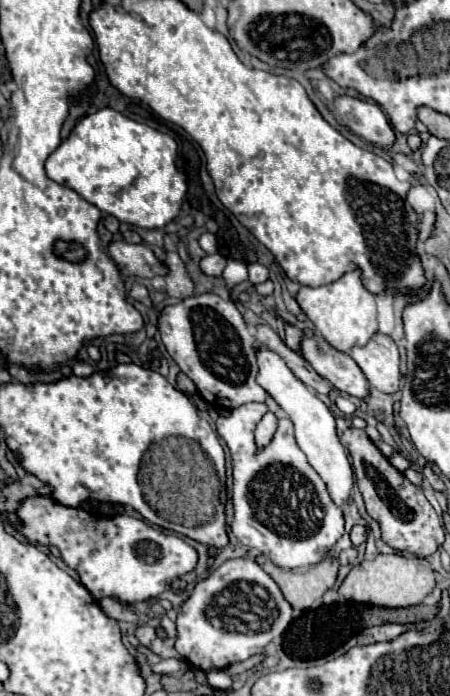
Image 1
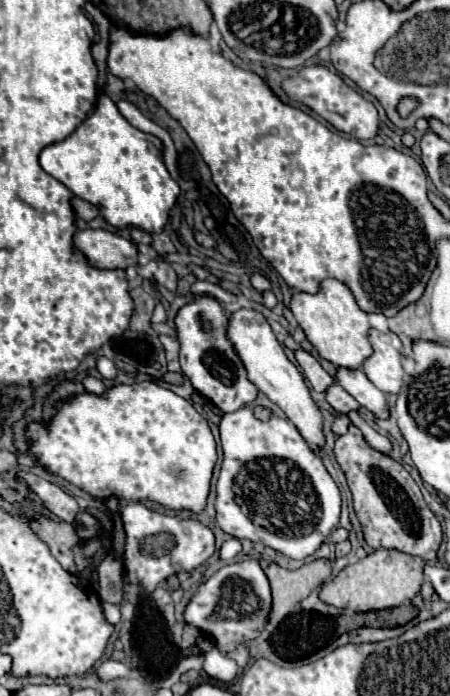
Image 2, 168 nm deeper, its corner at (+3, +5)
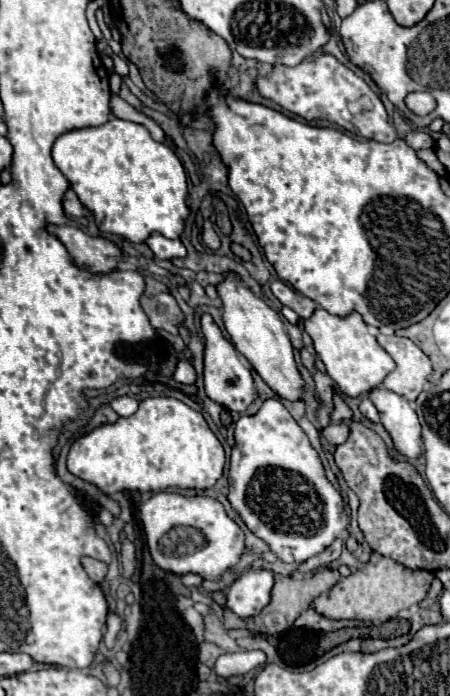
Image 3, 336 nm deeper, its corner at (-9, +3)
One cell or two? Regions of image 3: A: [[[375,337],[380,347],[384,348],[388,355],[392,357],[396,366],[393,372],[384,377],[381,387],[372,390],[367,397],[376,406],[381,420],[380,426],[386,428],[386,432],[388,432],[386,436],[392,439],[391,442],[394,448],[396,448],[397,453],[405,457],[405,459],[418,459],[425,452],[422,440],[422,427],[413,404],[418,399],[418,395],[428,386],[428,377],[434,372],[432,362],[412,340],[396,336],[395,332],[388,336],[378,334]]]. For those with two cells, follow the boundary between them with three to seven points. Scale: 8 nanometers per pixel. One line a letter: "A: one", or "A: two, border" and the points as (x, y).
A: two, border (381, 387), (402, 395), (412, 404)

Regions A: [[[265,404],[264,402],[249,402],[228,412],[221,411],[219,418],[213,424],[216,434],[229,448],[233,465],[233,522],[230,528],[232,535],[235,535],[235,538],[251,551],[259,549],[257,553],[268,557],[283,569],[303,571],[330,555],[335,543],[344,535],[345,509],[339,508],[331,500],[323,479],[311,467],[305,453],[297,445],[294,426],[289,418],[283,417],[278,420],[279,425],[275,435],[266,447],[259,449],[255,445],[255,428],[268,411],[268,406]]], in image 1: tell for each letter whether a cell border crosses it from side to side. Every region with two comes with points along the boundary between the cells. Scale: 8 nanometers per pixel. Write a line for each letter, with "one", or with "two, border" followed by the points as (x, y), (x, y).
A: one

